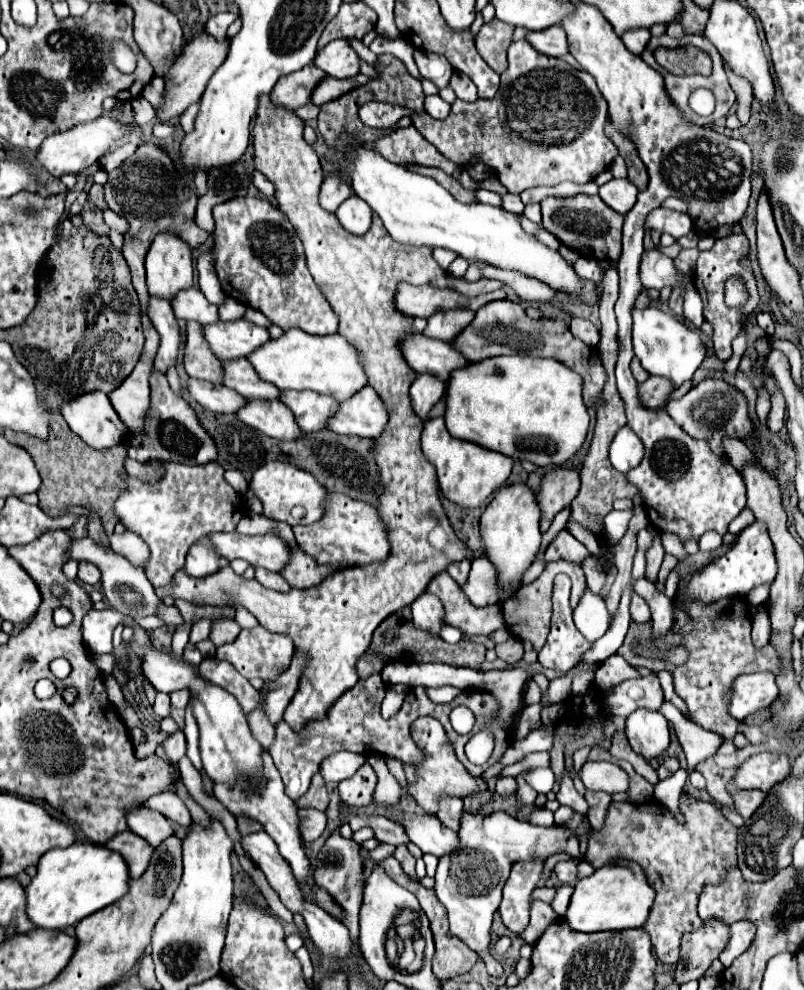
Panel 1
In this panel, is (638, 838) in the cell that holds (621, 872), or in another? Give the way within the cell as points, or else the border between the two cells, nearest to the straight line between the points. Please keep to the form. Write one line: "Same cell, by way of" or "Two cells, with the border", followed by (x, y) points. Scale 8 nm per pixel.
Two cells, with the border (596, 869), (611, 864), (611, 862), (621, 860), (635, 861), (642, 867), (648, 883), (656, 892), (654, 904), (650, 909), (648, 920), (643, 928)

